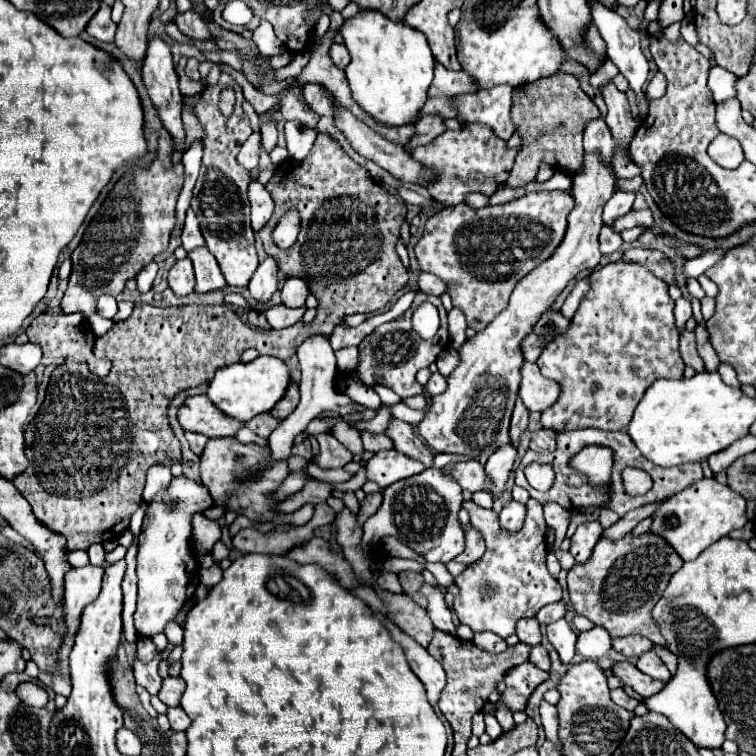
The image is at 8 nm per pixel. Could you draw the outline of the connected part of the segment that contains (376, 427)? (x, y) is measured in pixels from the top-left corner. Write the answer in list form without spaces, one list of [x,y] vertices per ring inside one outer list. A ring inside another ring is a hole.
[[[384,407],[380,408],[376,417],[371,420],[348,421],[348,424],[359,432],[368,431],[376,434],[383,434],[392,416],[391,410]]]

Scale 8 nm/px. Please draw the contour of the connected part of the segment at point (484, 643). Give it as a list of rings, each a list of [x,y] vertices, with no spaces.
[[[478,632],[478,634],[474,634],[474,644],[480,650],[486,650],[486,652],[504,652],[508,648],[506,640],[502,640],[500,636],[496,636],[492,632]]]

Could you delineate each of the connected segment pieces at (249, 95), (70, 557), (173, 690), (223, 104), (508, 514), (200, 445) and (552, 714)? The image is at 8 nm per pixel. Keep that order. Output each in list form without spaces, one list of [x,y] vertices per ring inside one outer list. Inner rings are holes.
[[[220,63],[220,69],[222,72],[228,72],[228,74],[241,85],[245,99],[253,106],[259,115],[269,110],[288,91],[288,89],[282,89],[277,95],[265,95],[255,90],[244,74],[233,69],[231,66]]]
[[[84,550],[78,552],[66,552],[66,562],[70,566],[86,566],[88,564],[88,554]]]
[[[164,678],[164,684],[162,684],[162,690],[158,694],[158,698],[168,706],[168,708],[174,708],[174,706],[180,706],[180,698],[184,694],[184,680],[182,678]]]
[[[224,86],[222,92],[220,92],[220,112],[222,112],[224,116],[232,116],[234,104],[236,104],[234,88],[232,88],[232,86]]]
[[[510,500],[500,512],[500,524],[508,532],[518,532],[524,524],[524,518],[526,518],[526,504],[520,504],[516,500]]]
[[[186,432],[186,438],[188,438],[188,442],[190,442],[192,452],[194,452],[194,454],[202,454],[202,450],[204,450],[204,446],[206,446],[206,442],[208,442],[208,436],[198,434],[198,432]]]
[[[542,700],[540,702],[540,718],[542,718],[546,738],[554,740],[558,744],[558,748],[562,748],[562,744],[558,740],[558,710],[556,710],[556,706],[552,706],[546,700]]]

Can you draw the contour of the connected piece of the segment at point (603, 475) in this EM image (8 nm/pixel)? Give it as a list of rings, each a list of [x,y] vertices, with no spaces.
[[[586,446],[580,454],[572,458],[572,466],[586,474],[594,486],[604,486],[612,470],[612,450],[602,446]]]

